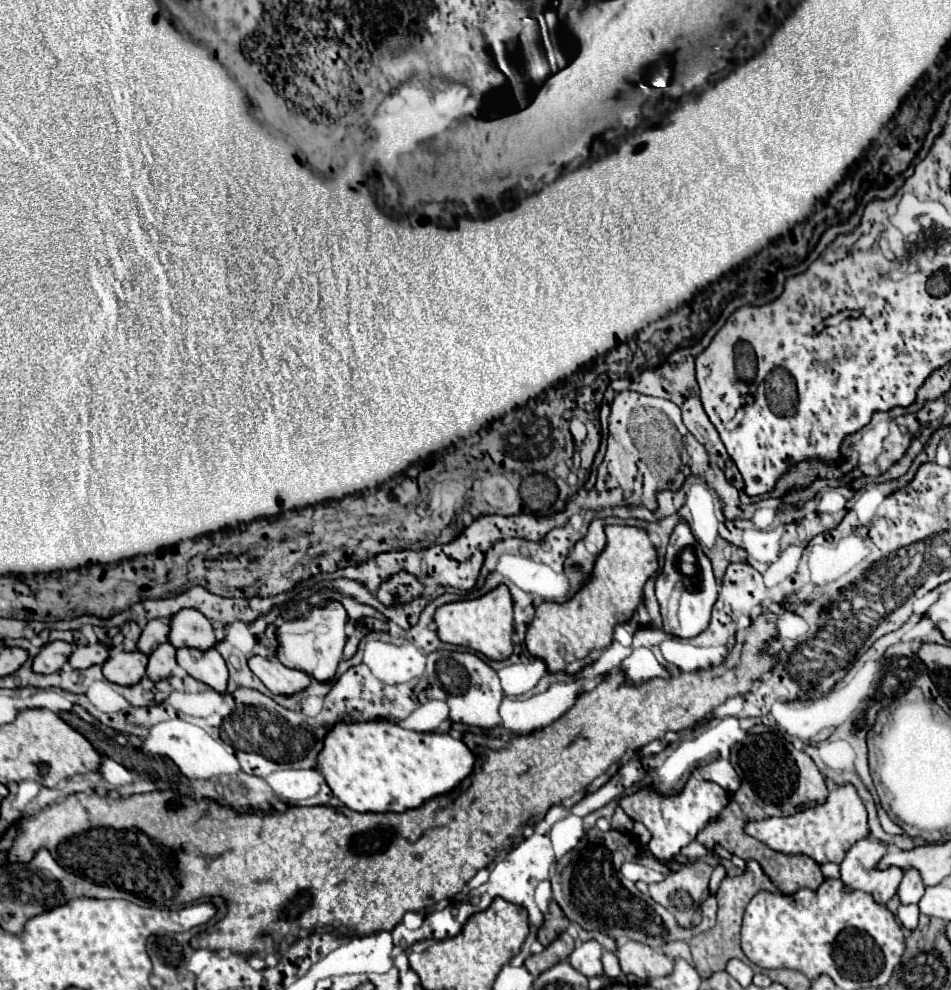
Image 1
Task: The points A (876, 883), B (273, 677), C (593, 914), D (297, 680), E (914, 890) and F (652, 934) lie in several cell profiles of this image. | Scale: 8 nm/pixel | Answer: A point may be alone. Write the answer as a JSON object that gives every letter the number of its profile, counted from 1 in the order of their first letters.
{"A":1,"B":2,"C":3,"D":2,"E":4,"F":3}

